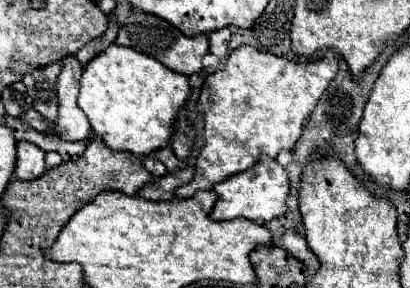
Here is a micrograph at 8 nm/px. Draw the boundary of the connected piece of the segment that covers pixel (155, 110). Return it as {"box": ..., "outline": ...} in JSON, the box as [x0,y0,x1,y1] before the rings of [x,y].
{"box":[79,45,189,155],"outline":[[[111,45],[87,63],[81,75],[79,107],[87,115],[91,129],[111,149],[149,155],[169,145],[173,125],[189,97],[189,77],[173,73],[153,57],[133,49]]]}

